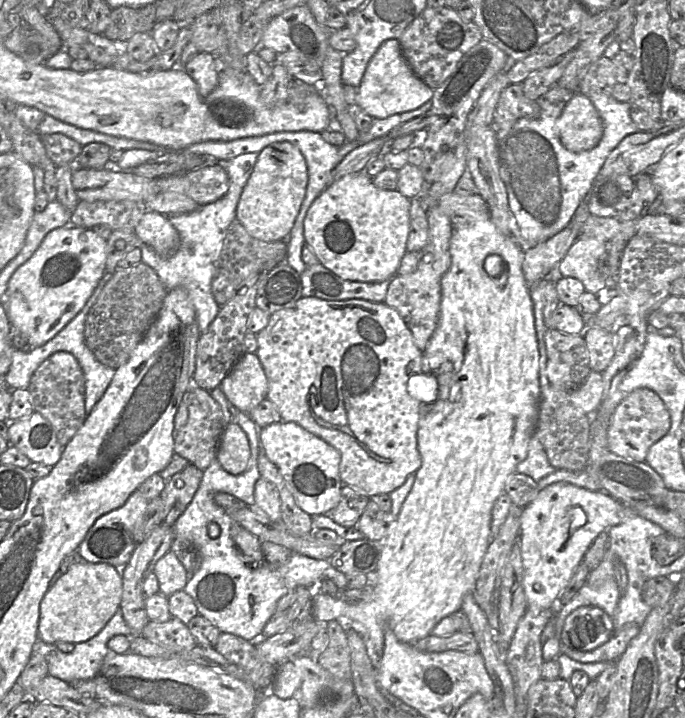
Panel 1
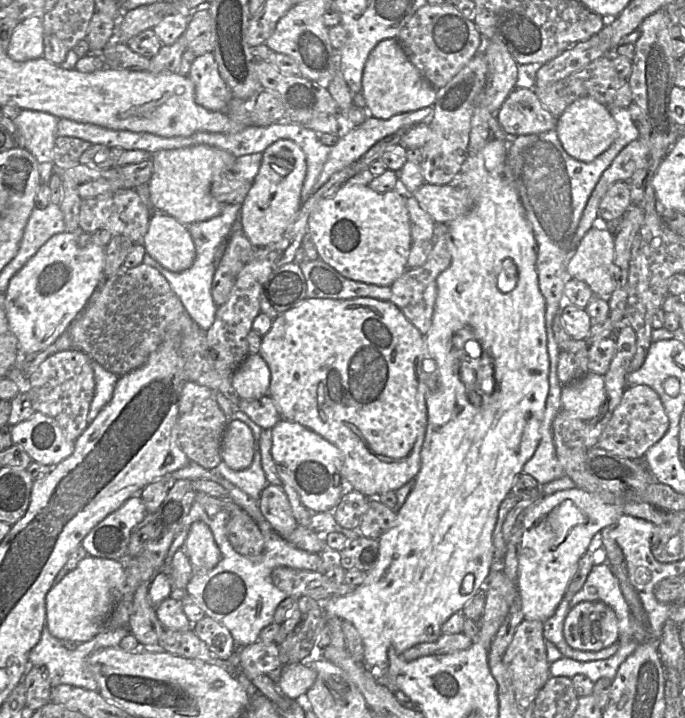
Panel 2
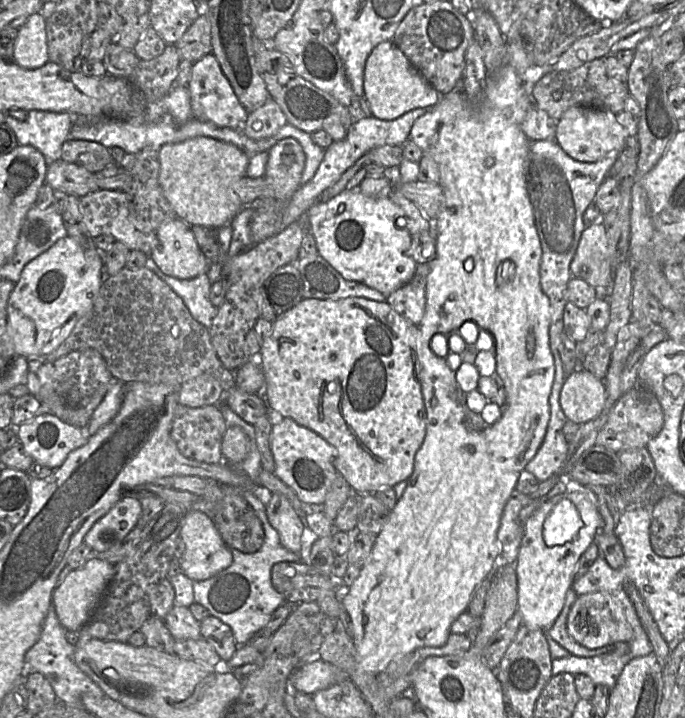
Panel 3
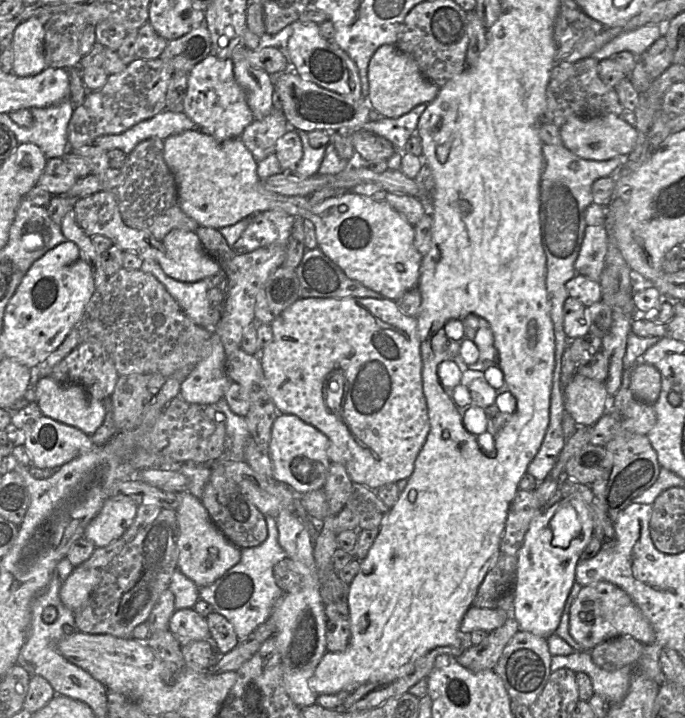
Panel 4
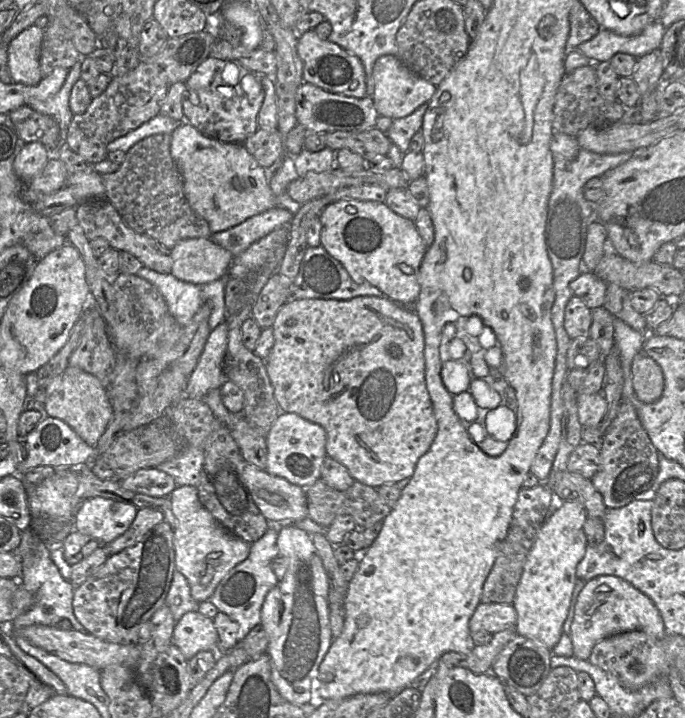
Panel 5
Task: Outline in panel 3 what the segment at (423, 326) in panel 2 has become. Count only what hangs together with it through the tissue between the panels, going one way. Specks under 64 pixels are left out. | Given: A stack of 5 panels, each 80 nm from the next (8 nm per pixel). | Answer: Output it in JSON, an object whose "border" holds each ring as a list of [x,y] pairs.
{"border":[[[417,264],[412,279],[392,292],[387,302],[404,318],[415,324],[420,324],[426,307],[426,280],[430,272],[430,264]]]}

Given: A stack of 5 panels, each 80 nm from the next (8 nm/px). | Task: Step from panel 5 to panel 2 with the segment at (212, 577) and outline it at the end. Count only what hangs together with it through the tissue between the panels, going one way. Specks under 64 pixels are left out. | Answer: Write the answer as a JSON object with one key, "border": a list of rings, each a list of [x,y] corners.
{"border":[[[196,521],[190,526],[184,550],[193,573],[197,574],[210,571],[222,558],[211,528],[202,521]]]}

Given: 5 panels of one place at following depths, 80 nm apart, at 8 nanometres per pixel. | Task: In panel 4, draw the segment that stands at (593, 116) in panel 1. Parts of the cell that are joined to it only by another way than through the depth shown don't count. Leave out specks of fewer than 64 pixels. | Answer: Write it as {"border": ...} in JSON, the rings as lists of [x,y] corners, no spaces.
{"border":[[[613,113],[591,117],[570,117],[560,128],[563,146],[580,158],[604,161],[614,157],[626,157],[637,142],[637,129],[621,116]]]}

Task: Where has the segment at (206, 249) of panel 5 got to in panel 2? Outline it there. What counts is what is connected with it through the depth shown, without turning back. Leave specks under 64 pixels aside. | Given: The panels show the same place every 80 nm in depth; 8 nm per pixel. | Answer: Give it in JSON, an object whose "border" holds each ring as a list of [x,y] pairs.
{"border":[[[159,211],[151,213],[148,231],[141,244],[146,253],[172,272],[189,269],[196,257],[195,245],[187,226]]]}

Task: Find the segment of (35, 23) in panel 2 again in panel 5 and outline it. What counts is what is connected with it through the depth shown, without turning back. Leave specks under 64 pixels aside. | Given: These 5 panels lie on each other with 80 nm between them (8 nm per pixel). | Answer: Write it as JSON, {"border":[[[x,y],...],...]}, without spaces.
{"border":[[[35,24],[8,44],[8,66],[14,83],[36,85],[42,79],[40,53],[44,30]]]}

